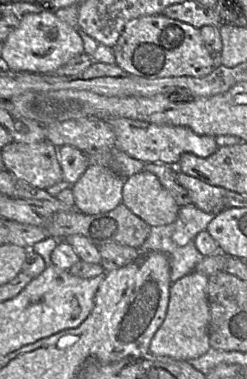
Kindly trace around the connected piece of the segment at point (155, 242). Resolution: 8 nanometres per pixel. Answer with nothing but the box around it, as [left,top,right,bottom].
[139,204,216,282]

